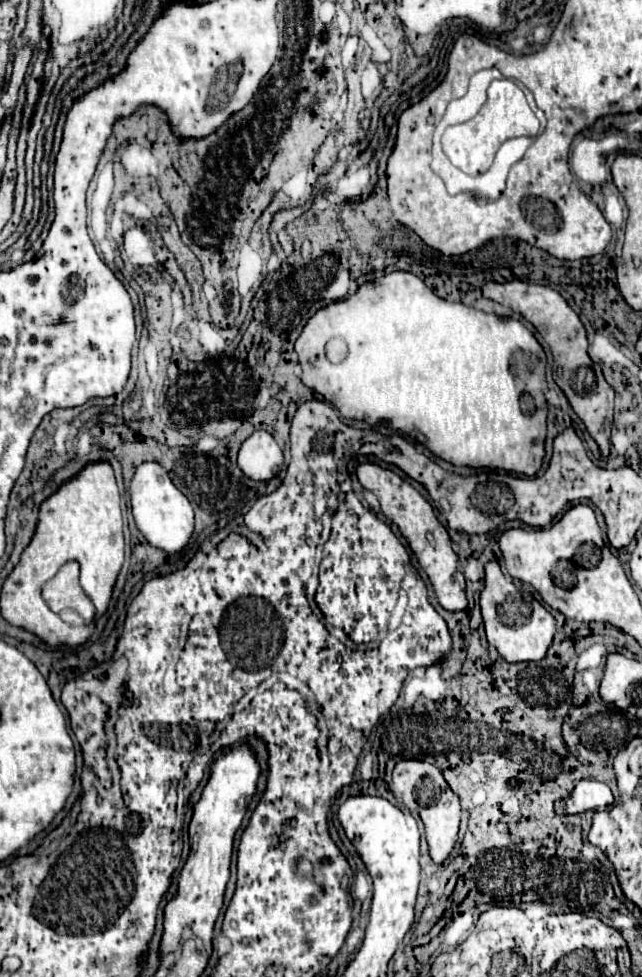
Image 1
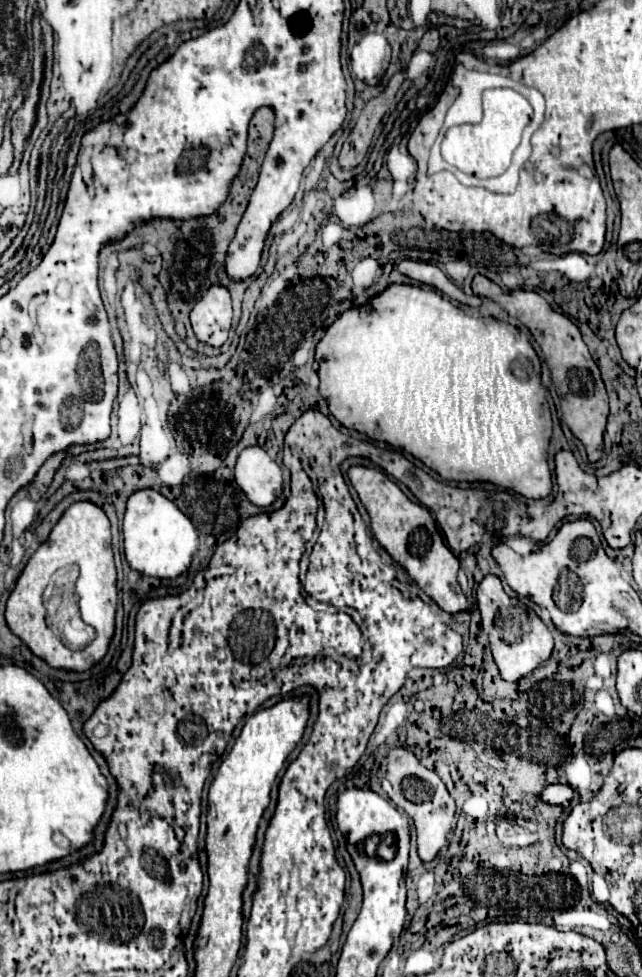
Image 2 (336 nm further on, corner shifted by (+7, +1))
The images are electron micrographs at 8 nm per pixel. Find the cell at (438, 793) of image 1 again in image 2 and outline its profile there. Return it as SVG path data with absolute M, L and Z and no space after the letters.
M392 749L388 755L388 769L386 769L386 781L390 783L390 799L394 801L396 807L404 809L416 825L418 833L418 855L424 863L430 863L442 847L448 845L446 837L455 825L456 804L450 797L446 785L440 781L440 777L426 769L414 753L406 749Z

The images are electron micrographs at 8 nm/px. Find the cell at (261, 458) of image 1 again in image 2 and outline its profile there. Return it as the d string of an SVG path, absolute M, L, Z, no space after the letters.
M246 447L238 455L234 475L254 505L268 507L282 493L282 471L262 447Z

